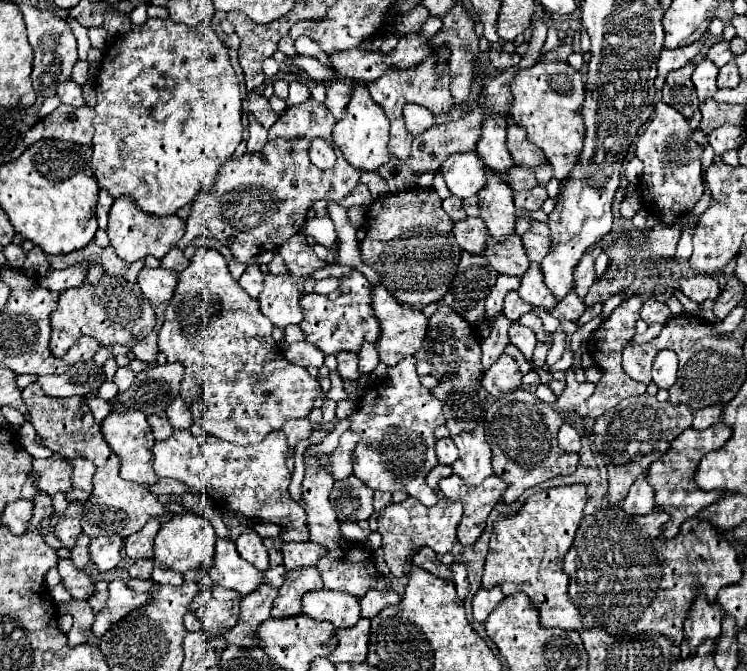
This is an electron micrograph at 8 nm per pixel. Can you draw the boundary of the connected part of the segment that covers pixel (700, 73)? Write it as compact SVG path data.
M700 61L696 65L692 82L700 101L712 98L716 93L716 75L718 75L718 67L712 61Z

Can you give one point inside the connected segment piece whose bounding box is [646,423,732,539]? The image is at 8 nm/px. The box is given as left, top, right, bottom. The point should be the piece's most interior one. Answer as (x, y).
(671, 476)

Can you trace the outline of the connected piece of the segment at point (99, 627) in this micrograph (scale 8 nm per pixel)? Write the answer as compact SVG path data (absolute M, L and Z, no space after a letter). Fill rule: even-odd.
M120 579L112 581L110 587L108 587L106 607L96 613L92 633L96 637L102 637L110 629L110 625L114 625L118 619L128 615L132 609L138 609L140 605L146 605L148 601L150 601L148 593L136 593Z

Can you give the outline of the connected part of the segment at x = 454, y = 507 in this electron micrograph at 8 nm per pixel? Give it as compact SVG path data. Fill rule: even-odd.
M408 497L400 505L392 503L378 515L378 531L382 535L382 551L386 565L394 577L404 575L404 559L410 555L414 547L432 547L436 553L450 553L456 541L456 527L462 517L462 503L448 501L448 497L440 499L434 507L422 505L418 499ZM400 519L406 519L400 523Z

